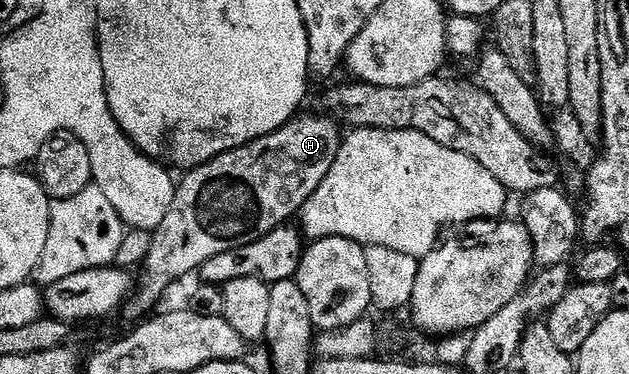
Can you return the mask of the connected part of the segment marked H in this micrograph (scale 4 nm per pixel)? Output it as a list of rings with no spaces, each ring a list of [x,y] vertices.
[[[327,115],[304,116],[297,116],[278,131],[251,141],[241,149],[223,153],[196,169],[189,169],[181,176],[184,178],[179,178],[174,203],[170,203],[166,219],[162,219],[160,226],[151,234],[152,246],[144,261],[144,278],[141,281],[139,278],[138,288],[126,305],[136,319],[151,314],[157,308],[156,300],[175,281],[182,280],[187,273],[195,274],[206,259],[214,259],[214,255],[222,255],[222,251],[234,251],[262,239],[262,235],[270,235],[270,231],[291,222],[292,216],[303,210],[314,191],[318,191],[322,179],[330,175],[330,167],[334,167],[342,140],[341,126],[333,118]]]

